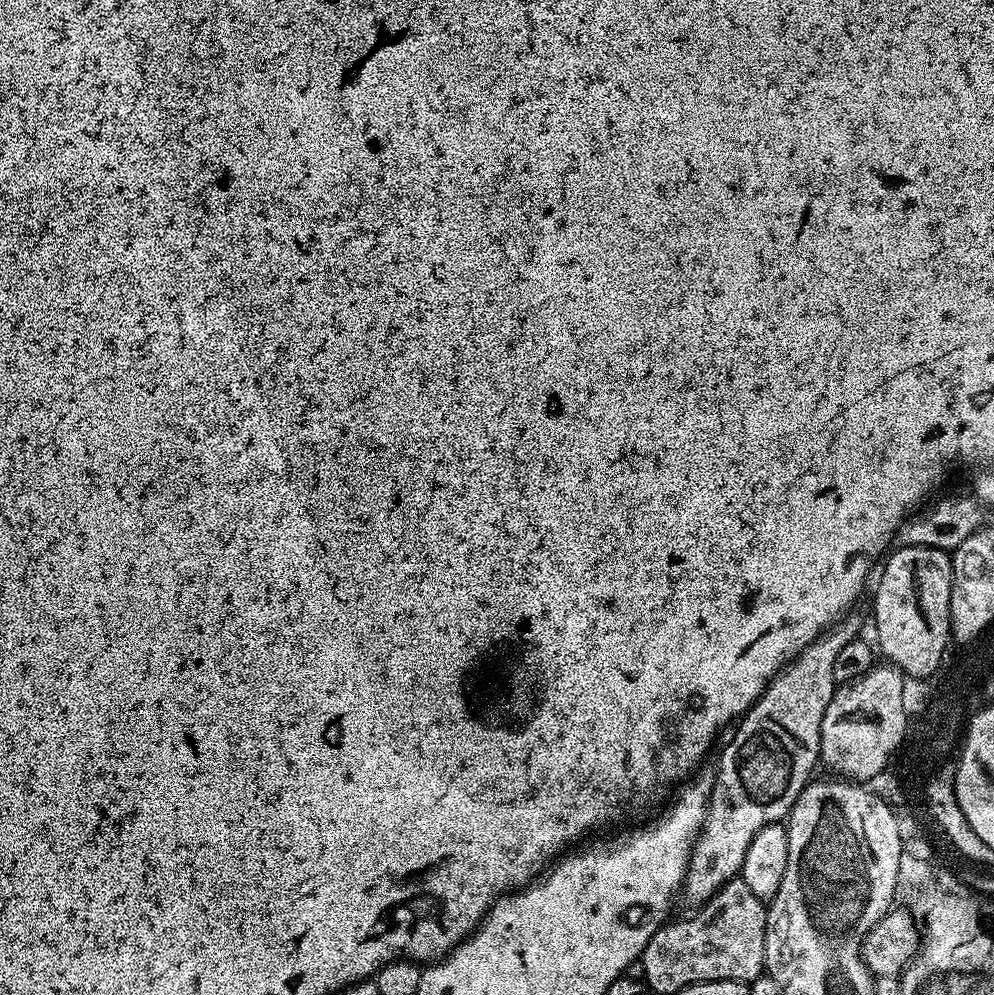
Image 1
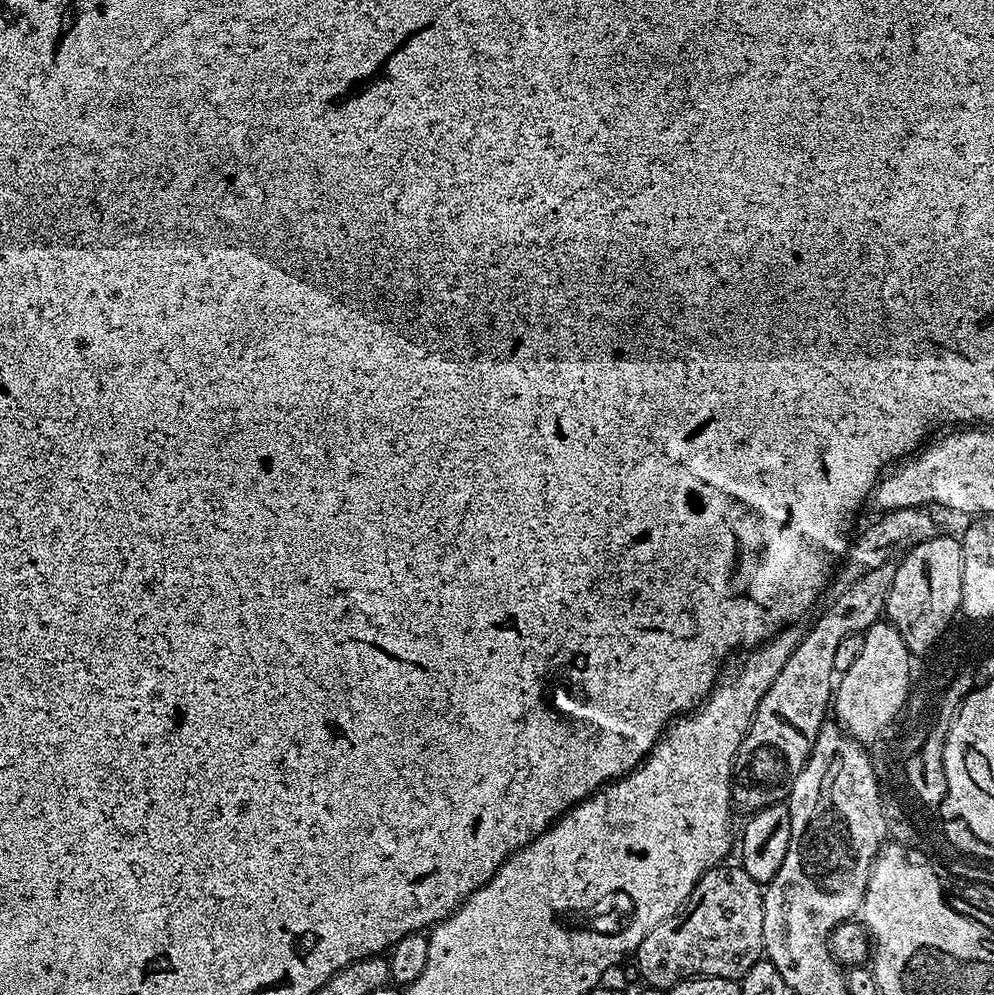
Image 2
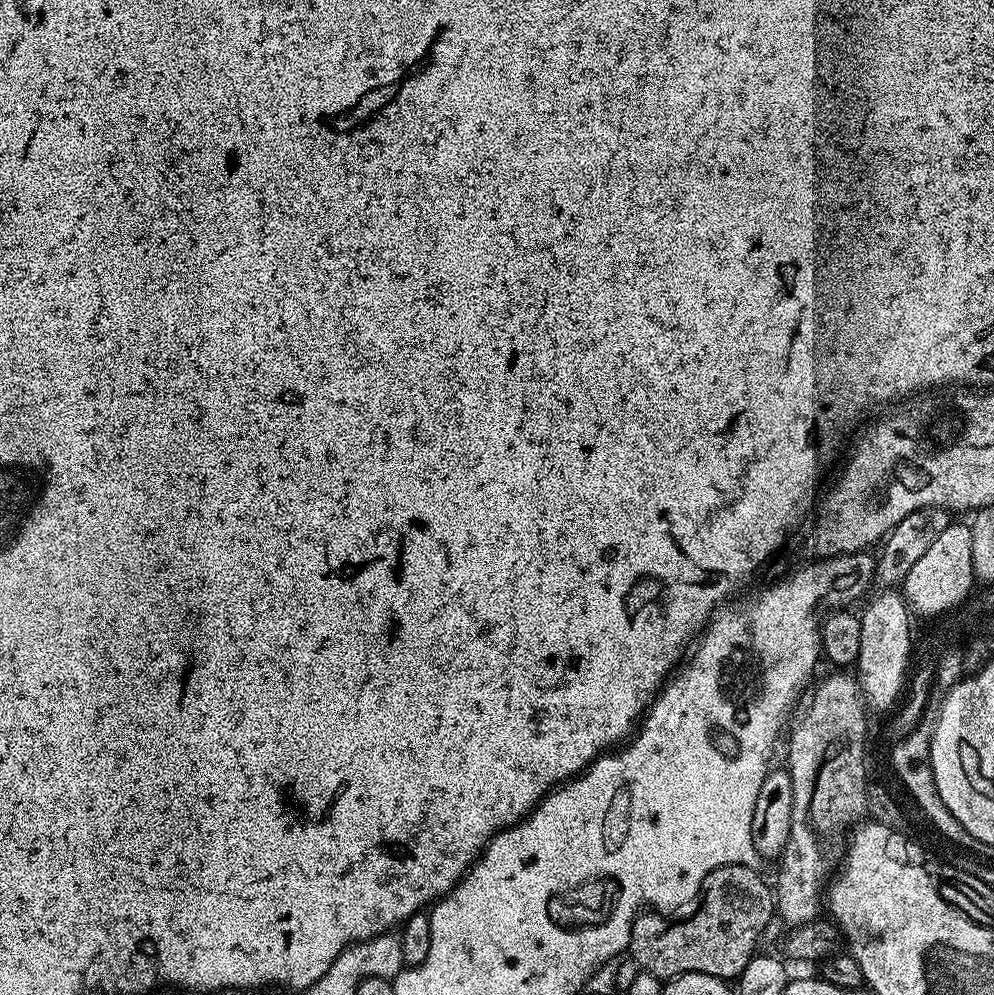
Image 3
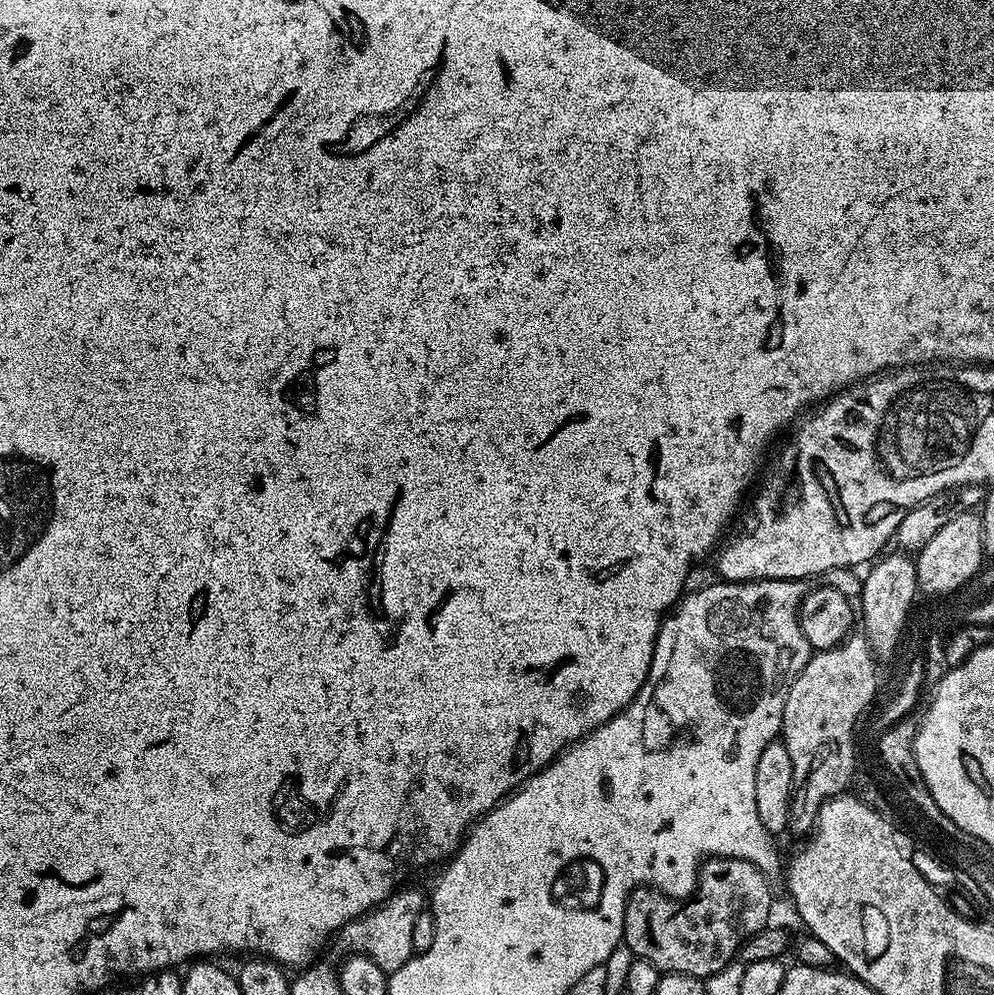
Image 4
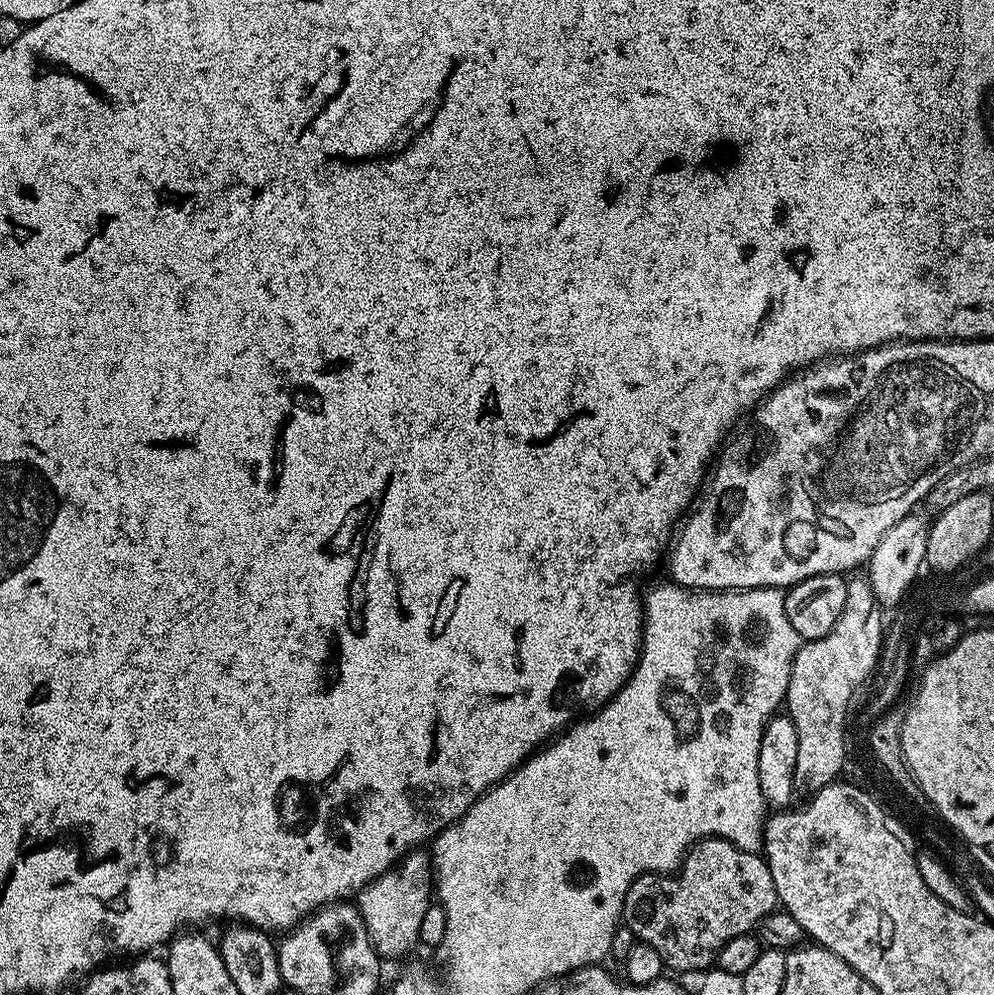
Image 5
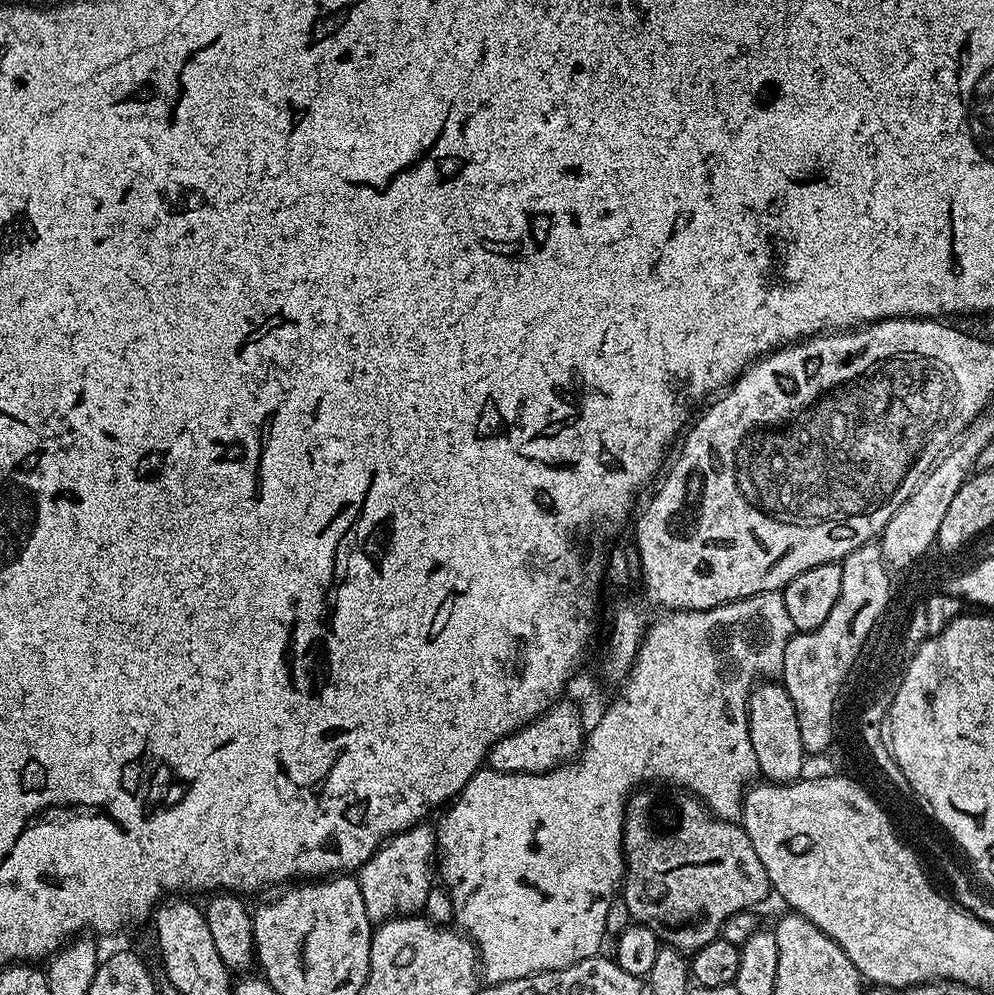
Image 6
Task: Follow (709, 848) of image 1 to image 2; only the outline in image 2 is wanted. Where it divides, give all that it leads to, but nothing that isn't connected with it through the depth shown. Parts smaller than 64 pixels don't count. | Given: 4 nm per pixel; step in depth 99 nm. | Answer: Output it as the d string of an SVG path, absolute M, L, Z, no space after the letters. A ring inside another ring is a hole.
M889 562L878 566L878 570L870 570L870 574L862 574L862 578L858 578L849 588L839 593L840 597L813 622L812 629L801 635L796 649L790 654L790 658L786 658L786 666L782 666L770 690L766 690L762 702L758 702L758 710L744 735L744 741L740 743L732 770L732 799L737 805L748 803L752 804L753 809L757 809L787 801L794 778L800 773L802 766L806 766L820 728L826 723L827 716L824 715L827 712L829 715L830 705L834 700L834 653L846 638L850 638L850 634L863 634L872 624L877 624L882 619L895 573L896 564Z

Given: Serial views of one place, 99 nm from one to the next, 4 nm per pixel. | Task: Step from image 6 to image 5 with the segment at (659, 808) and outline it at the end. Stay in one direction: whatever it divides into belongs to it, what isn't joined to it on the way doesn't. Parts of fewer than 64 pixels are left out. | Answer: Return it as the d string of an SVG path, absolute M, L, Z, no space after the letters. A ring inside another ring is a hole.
M710 836L693 843L684 854L684 863L675 874L649 874L632 881L624 899L623 923L628 923L635 939L654 946L665 969L676 972L696 972L713 967L724 944L739 935L751 933L772 912L777 911L776 887L768 862L760 852L747 852L729 840Z

